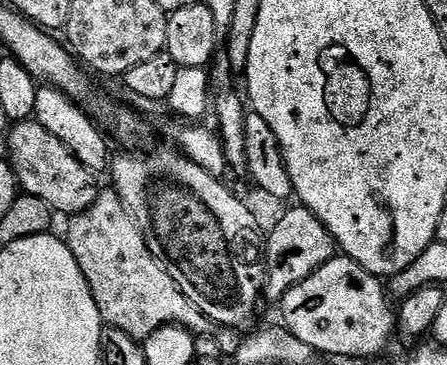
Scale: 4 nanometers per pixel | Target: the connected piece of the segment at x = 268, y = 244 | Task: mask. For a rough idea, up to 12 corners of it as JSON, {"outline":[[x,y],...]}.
{"outline":[[301,205],[264,241],[263,298],[281,302],[336,253]]}

